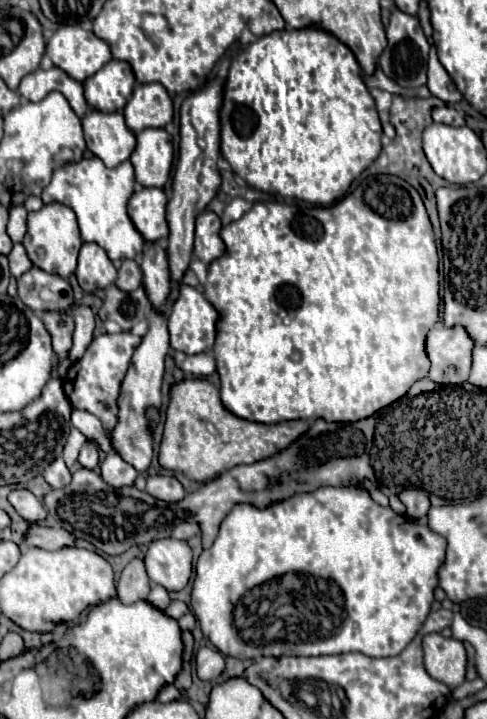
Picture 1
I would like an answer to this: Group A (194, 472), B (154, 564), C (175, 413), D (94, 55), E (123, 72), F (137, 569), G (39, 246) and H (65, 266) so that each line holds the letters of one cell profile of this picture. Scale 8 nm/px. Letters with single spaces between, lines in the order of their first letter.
A C
B
D
E
F
G H

